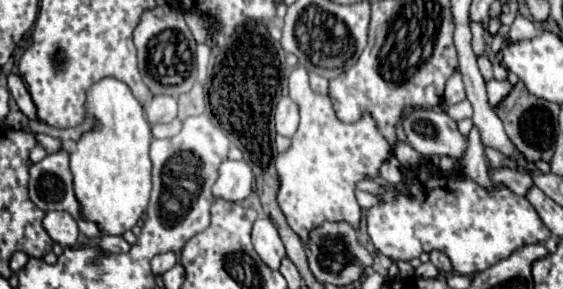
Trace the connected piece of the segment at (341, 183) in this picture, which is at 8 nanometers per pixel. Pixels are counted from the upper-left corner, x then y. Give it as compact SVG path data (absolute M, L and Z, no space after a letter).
M298 66L290 74L290 98L300 106L300 126L292 136L290 150L276 156L276 172L280 176L278 204L290 228L304 242L310 230L324 220L346 220L358 228L360 206L354 196L356 182L378 176L378 168L390 158L392 146L380 136L376 120L372 120L368 112L364 112L358 122L344 124L336 116L332 100L310 90L308 70L304 66Z

